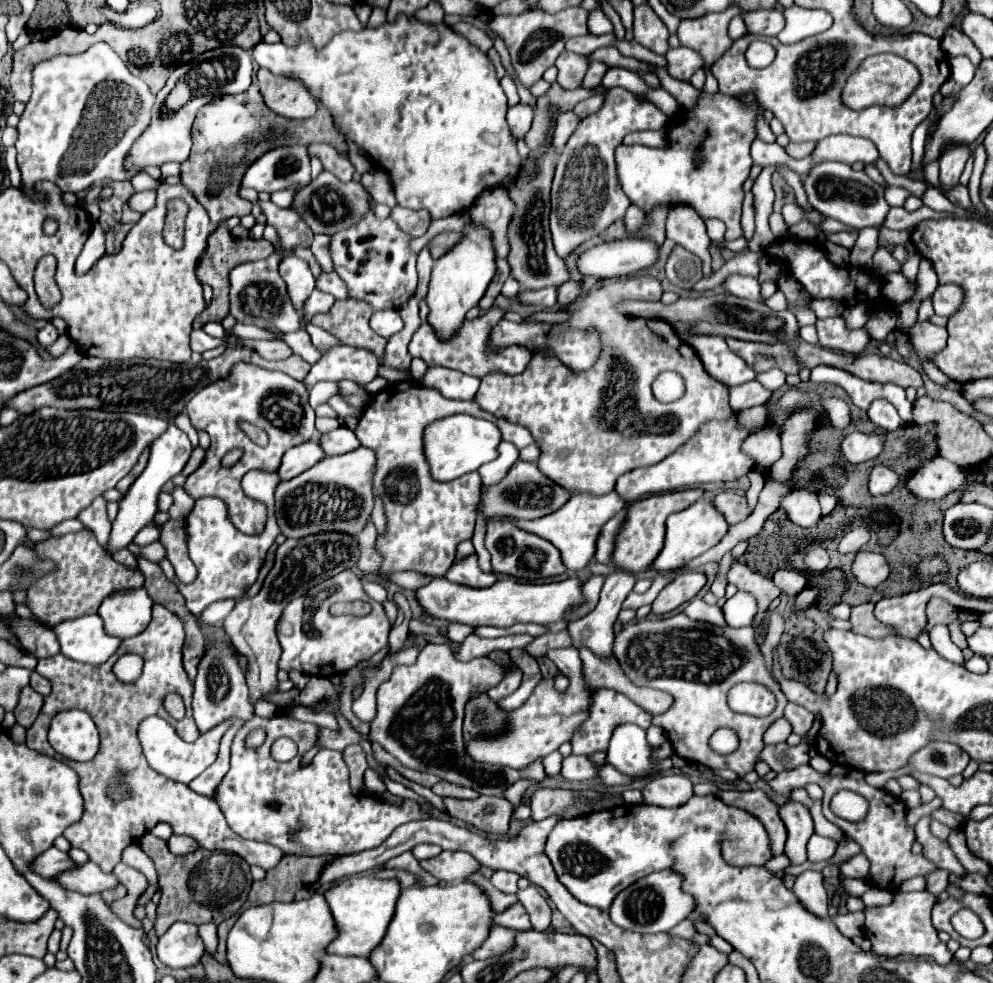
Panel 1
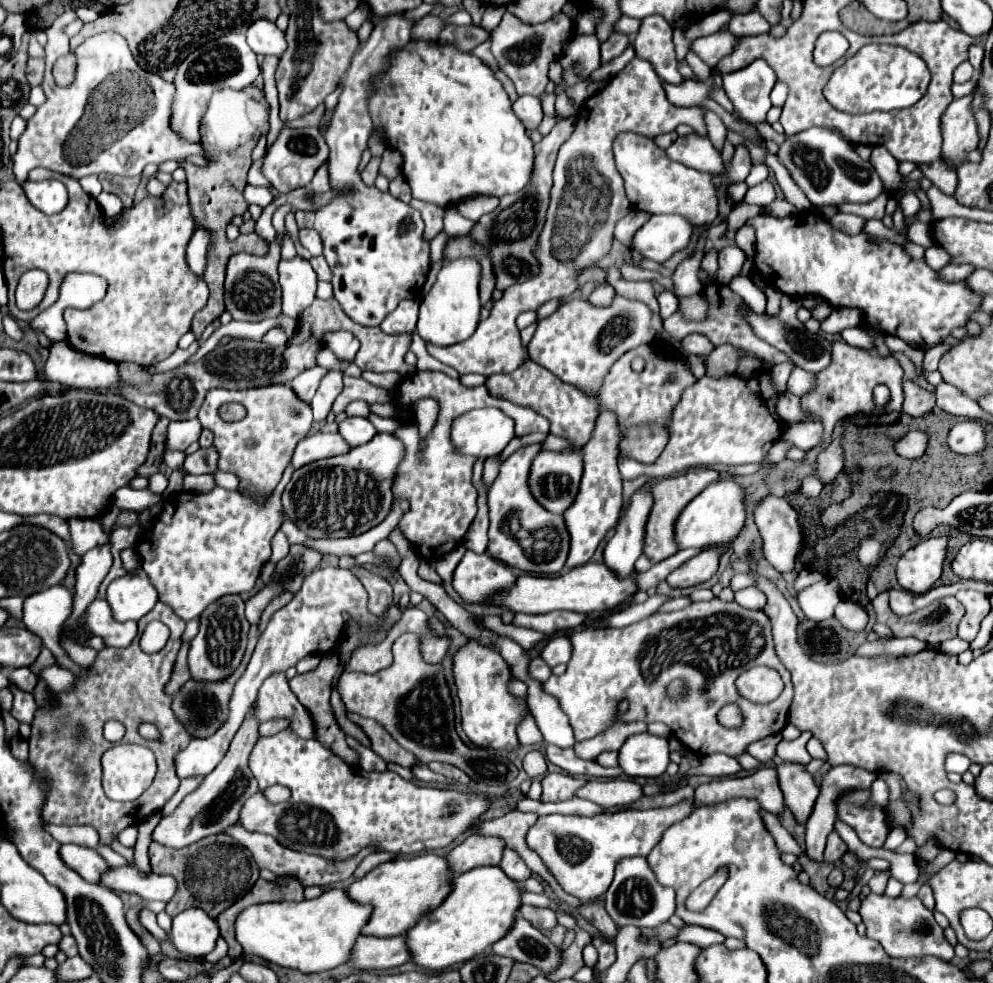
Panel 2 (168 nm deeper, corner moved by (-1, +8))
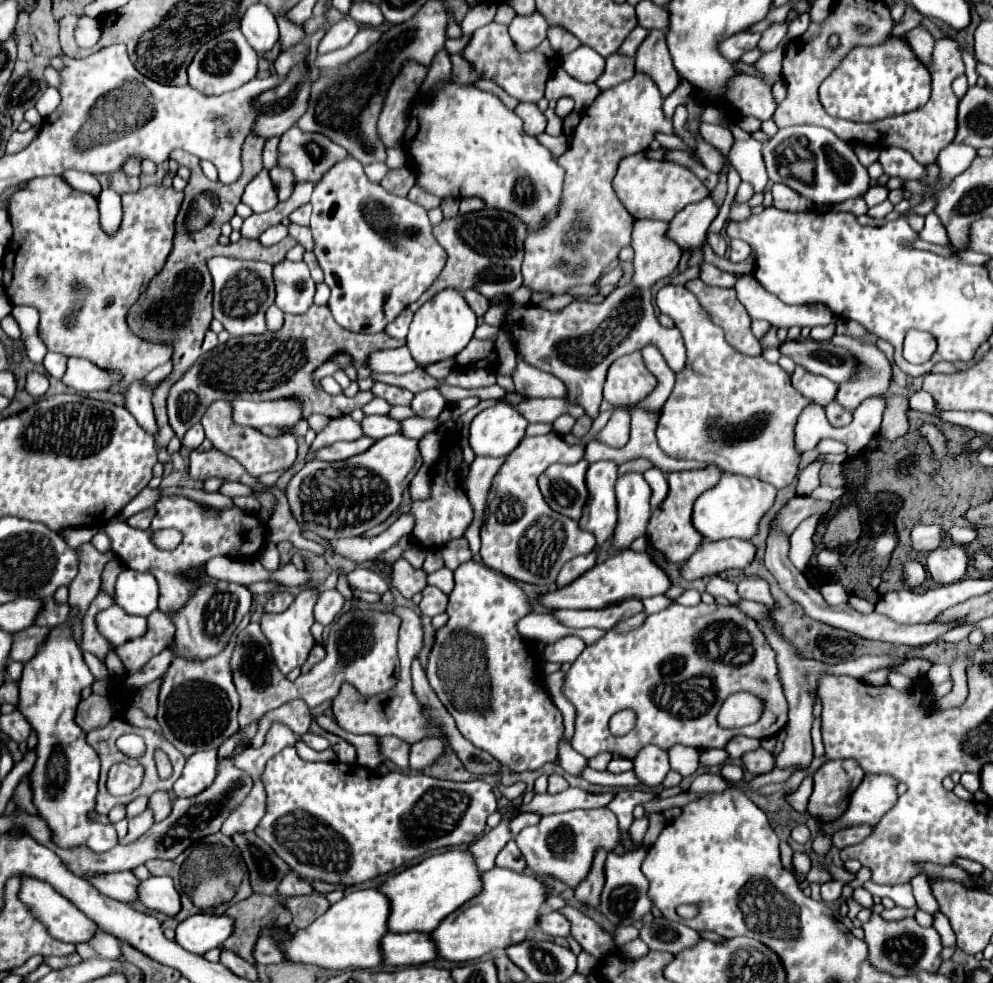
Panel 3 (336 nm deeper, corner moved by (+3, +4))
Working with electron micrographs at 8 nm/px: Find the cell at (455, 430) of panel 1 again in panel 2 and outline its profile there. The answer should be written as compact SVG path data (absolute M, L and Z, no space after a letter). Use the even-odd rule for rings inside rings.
M499 408L471 410L457 418L451 428L451 440L463 454L489 458L501 454L515 438L515 422Z

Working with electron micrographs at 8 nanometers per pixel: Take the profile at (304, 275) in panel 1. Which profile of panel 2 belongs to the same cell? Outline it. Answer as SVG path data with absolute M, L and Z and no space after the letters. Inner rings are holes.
M301 256L279 262L279 284L283 288L283 314L289 318L297 318L315 300L317 274Z

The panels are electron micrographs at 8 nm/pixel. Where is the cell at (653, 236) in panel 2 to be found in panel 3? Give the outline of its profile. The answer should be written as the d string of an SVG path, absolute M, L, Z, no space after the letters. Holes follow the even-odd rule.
M705 198L701 202L685 206L677 216L669 222L667 238L673 240L681 250L699 248L705 240L707 228L711 220L717 216L717 206L711 198Z

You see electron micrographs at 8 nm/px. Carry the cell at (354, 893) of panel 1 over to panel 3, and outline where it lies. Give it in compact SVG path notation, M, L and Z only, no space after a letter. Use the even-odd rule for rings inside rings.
M449 850L443 854L433 854L399 874L391 874L377 890L385 892L391 904L389 932L433 932L449 912L459 908L481 890L481 880L469 852Z

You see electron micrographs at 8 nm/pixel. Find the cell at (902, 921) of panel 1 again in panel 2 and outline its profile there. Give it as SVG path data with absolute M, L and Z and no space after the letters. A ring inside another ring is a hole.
M869 894L859 910L863 924L867 926L867 936L877 940L885 952L893 958L923 958L935 956L945 962L951 962L955 952L953 946L945 940L943 928L935 922L933 912L929 912L921 900L915 898L887 898L879 894Z

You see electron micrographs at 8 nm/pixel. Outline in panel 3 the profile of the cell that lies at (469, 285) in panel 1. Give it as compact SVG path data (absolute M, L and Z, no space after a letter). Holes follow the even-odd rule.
M445 288L445 292L437 292L437 296L427 300L415 312L407 334L407 348L411 350L419 366L453 358L471 342L475 328L477 328L477 316L471 310L471 306L459 292L453 292L453 288Z

